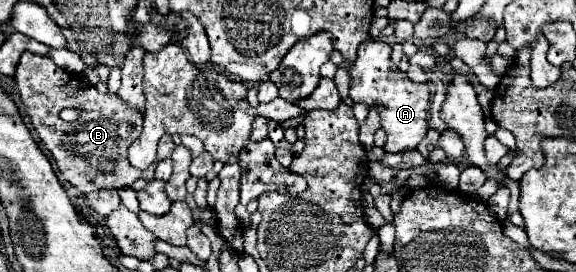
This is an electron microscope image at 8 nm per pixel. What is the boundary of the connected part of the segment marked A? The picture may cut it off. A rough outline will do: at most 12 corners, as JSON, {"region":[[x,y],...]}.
{"region":[[364,41],[350,97],[384,105],[386,151],[428,131],[430,87],[392,69],[390,45]]}

